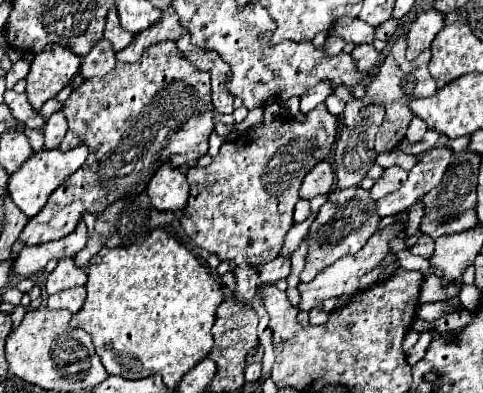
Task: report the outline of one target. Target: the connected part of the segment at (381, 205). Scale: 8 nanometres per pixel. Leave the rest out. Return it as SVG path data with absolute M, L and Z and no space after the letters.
M444 146L426 152L418 160L418 164L410 170L408 180L396 192L390 192L376 202L376 214L380 218L386 218L398 214L398 210L410 208L420 196L424 196L434 186L438 186L450 160L452 160L452 152Z

